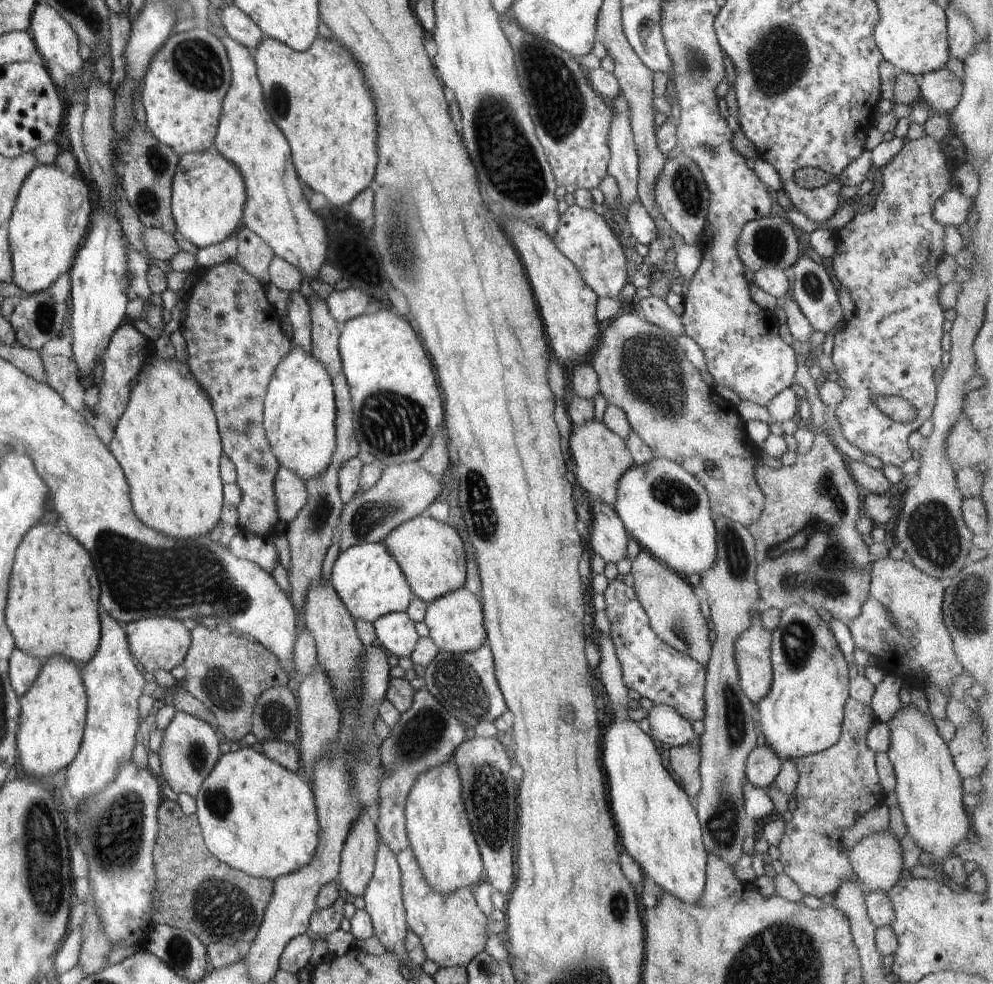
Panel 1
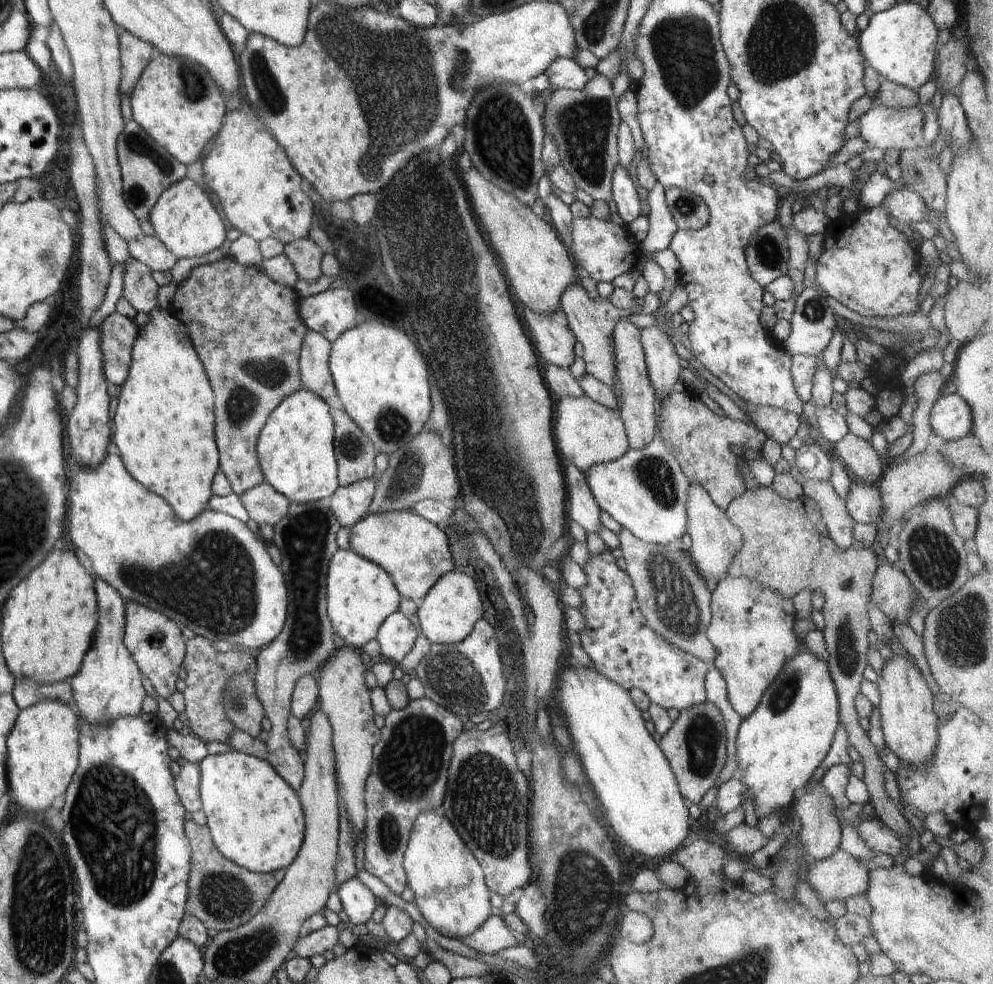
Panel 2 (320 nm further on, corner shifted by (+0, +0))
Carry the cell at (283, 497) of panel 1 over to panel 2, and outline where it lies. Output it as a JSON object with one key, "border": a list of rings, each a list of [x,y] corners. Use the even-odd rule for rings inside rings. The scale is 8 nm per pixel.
{"border":[[[266,482],[247,490],[239,497],[244,508],[249,512],[249,518],[255,520],[259,525],[266,522],[274,526],[288,514],[291,503],[288,498]]]}

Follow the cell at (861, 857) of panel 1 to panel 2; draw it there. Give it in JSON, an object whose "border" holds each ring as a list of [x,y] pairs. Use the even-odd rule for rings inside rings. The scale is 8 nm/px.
{"border":[[[840,848],[825,859],[811,860],[810,872],[806,872],[803,877],[823,902],[845,901],[848,897],[864,894],[869,886],[869,872],[856,857]]]}

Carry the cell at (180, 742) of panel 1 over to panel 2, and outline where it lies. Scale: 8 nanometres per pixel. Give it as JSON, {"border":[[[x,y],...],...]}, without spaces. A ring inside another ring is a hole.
{"border":[[[188,763],[181,767],[181,774],[175,777],[174,786],[186,812],[194,814],[202,809],[199,791],[200,769],[198,763]]]}

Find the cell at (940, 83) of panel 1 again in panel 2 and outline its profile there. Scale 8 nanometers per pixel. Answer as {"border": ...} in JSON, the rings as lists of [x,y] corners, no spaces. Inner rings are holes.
{"border":[[[919,102],[915,108],[887,109],[884,106],[875,104],[869,111],[866,111],[859,120],[859,136],[866,145],[866,150],[901,150],[919,149],[932,147],[936,142],[939,132],[937,110],[934,111],[931,102],[924,105]]]}

